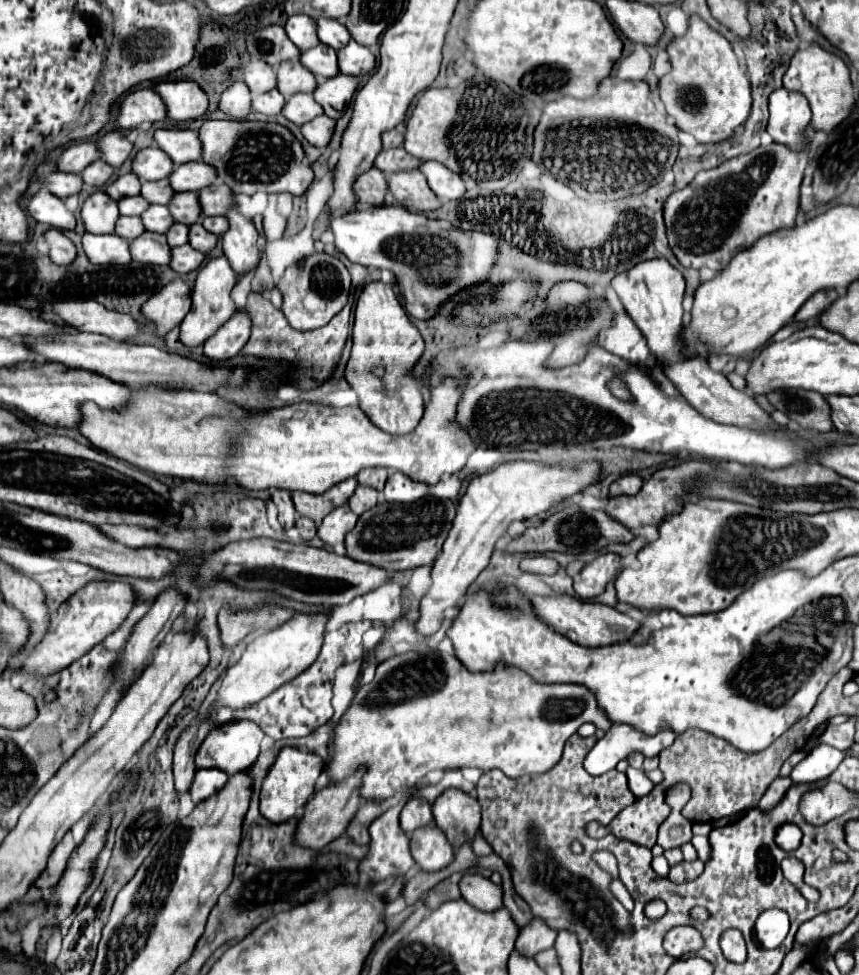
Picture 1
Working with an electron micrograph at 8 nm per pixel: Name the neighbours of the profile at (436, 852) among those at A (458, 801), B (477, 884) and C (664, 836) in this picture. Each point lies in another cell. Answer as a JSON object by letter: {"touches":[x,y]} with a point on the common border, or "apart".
{"A":{"touches":[444,833]},"B":"apart","C":"apart"}

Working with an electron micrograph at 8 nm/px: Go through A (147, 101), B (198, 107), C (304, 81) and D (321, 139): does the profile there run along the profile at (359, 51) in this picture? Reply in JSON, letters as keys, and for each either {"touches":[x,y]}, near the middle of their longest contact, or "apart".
{"A":"apart","B":"apart","C":"apart","D":"apart"}

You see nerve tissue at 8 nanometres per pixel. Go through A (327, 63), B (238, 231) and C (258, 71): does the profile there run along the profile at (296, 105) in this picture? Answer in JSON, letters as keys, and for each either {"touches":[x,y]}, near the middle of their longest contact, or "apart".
{"A":"apart","B":"apart","C":"apart"}

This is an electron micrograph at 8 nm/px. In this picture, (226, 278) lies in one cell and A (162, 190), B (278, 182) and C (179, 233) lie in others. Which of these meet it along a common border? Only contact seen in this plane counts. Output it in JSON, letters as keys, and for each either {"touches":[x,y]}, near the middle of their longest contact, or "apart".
{"A":"apart","B":"apart","C":"apart"}

